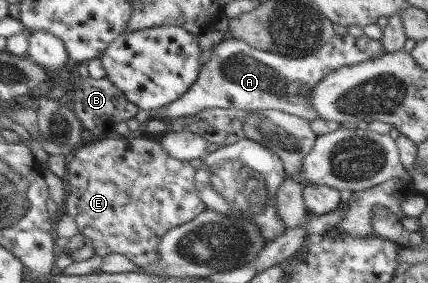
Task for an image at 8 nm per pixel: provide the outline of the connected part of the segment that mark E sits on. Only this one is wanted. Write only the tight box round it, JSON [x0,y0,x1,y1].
[64,134,206,267]

